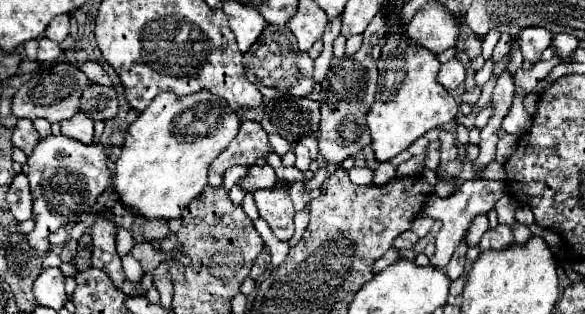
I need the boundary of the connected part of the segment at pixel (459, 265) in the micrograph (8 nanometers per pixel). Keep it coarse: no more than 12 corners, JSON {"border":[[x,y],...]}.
{"border":[[466,239],[460,241],[444,273],[450,281],[464,275]]}

